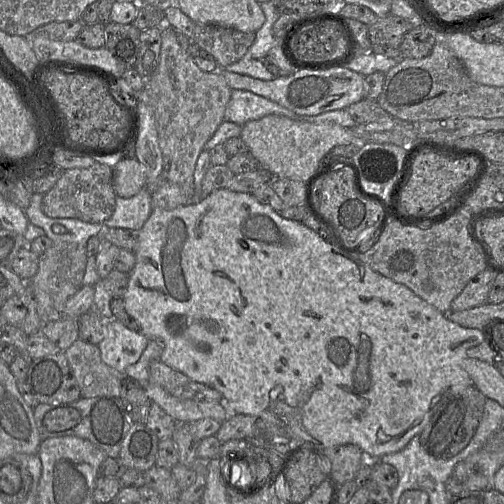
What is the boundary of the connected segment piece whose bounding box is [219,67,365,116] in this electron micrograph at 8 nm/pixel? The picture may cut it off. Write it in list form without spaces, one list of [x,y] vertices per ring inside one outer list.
[[[347,67],[327,70],[301,70],[288,76],[264,81],[247,75],[219,69],[231,89],[250,91],[291,110],[298,115],[315,116],[324,112],[345,109],[364,98],[365,76]]]

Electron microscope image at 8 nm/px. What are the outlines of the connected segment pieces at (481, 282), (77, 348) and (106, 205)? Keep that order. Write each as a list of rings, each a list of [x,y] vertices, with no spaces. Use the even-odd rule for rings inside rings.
[[[485,269],[468,282],[462,292],[452,301],[451,310],[461,311],[488,303],[488,295],[497,274]]]
[[[77,339],[64,351],[69,366],[80,388],[81,398],[117,397],[120,396],[121,384],[125,374],[106,365],[100,357],[97,345]]]
[[[95,162],[88,168],[64,170],[55,186],[43,195],[41,208],[50,218],[72,218],[87,223],[102,224],[112,216],[115,204],[113,169]]]

